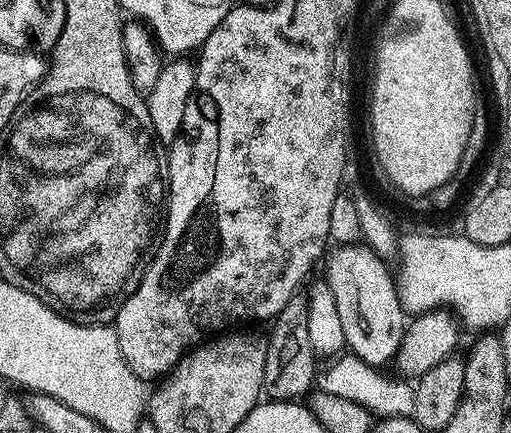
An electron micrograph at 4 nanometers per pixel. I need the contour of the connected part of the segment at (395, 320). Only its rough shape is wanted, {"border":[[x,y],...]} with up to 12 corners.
{"border":[[367,245],[326,259],[347,350],[383,368],[406,312],[389,264]]}

